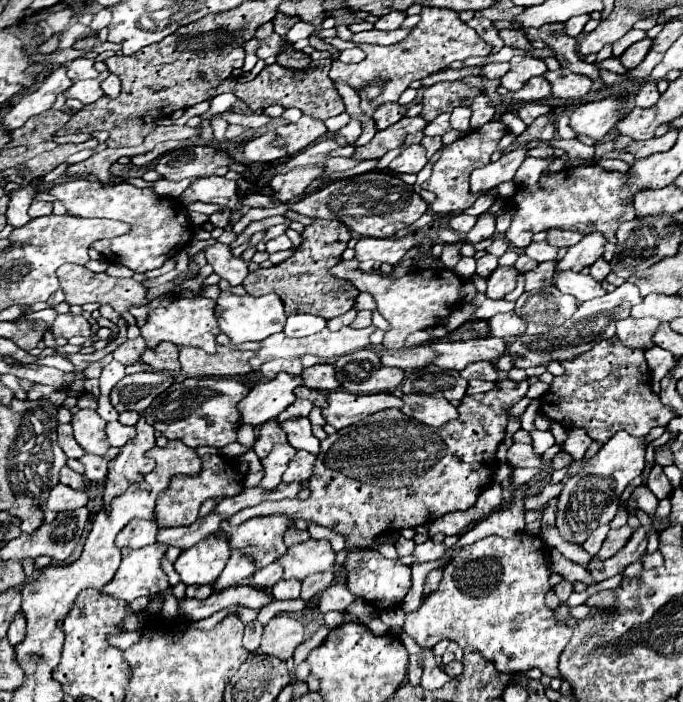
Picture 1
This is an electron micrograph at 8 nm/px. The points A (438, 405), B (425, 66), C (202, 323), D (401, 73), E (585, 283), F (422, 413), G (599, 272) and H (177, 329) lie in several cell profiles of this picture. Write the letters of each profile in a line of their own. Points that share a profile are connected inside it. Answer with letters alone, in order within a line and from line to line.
A F
B D
C H
E
G

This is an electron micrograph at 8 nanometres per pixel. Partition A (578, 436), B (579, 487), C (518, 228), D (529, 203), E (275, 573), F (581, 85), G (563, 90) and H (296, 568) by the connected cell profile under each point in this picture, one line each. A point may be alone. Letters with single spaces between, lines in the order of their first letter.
A
B
C D
E
F G
H

